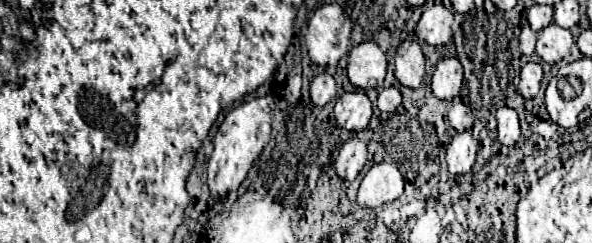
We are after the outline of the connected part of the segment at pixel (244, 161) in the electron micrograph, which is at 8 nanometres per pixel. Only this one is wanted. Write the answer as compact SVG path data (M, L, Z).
M271 95L257 97L241 103L233 111L227 113L225 121L219 125L213 137L213 153L207 163L207 185L213 199L223 199L227 193L237 191L245 181L253 161L261 155L271 135L271 117L273 117L275 101Z

